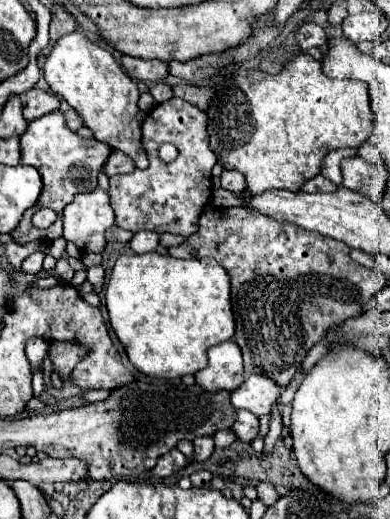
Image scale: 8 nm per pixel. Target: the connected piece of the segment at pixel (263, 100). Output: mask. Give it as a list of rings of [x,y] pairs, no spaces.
[[[299,53],[281,73],[263,75],[257,79],[251,69],[243,65],[233,77],[215,79],[215,97],[207,109],[211,151],[219,155],[225,169],[237,169],[245,175],[247,191],[259,195],[267,189],[301,191],[301,185],[321,171],[323,157],[339,147],[361,147],[373,133],[373,109],[367,85],[355,79],[329,79],[321,71],[321,61],[307,53]]]

